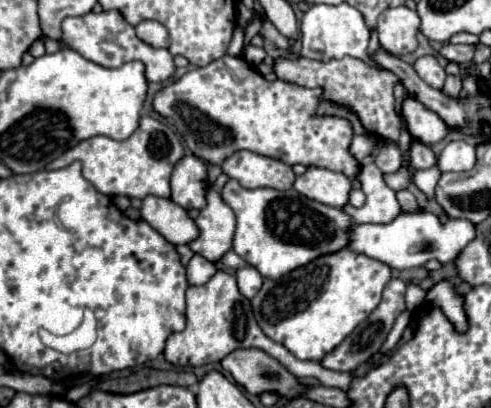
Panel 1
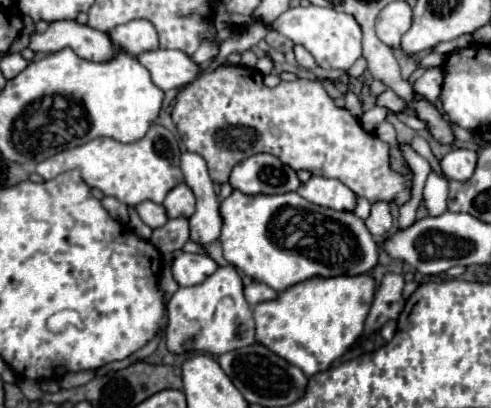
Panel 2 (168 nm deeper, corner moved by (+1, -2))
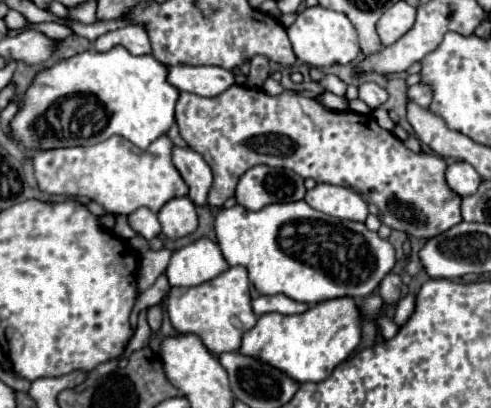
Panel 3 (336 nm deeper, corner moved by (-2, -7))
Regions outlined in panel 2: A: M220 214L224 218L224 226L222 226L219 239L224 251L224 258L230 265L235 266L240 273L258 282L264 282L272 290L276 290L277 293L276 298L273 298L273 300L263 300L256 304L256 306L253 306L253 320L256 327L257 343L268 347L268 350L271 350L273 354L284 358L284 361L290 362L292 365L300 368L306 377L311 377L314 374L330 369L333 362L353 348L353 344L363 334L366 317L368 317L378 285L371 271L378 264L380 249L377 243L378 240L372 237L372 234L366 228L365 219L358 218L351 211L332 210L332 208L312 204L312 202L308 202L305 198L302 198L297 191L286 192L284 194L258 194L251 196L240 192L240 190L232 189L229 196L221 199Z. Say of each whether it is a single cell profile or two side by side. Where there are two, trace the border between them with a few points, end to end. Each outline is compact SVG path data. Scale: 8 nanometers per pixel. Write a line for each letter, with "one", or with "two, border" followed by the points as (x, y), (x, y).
A: two, border (370, 272), (353, 275), (341, 273), (328, 277), (312, 275), (277, 293)

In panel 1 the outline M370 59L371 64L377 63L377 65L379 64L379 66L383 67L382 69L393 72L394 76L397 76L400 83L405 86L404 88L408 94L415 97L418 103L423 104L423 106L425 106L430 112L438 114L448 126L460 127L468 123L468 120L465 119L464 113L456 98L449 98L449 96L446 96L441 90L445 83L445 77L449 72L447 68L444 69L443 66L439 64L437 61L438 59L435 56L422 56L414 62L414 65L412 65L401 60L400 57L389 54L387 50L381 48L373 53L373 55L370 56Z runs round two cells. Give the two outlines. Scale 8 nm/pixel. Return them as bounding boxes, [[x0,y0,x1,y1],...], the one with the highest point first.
[[370,48,468,127],[413,55,449,90]]

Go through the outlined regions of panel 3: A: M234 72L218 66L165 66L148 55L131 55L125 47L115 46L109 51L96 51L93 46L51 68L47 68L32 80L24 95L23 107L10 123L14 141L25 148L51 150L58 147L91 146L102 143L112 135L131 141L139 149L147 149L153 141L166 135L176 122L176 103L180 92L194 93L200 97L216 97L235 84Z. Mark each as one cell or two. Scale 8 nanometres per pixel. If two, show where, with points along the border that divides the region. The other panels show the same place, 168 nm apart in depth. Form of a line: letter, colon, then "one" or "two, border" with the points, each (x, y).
A: two, border (168, 66), (166, 79), (180, 91)

